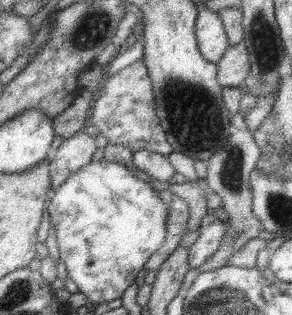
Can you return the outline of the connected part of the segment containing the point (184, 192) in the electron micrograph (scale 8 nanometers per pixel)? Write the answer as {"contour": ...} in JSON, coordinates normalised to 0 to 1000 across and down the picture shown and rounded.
{"contour":[[[637,571],[627,581],[575,584],[568,603],[627,632],[644,651],[644,676],[651,679],[644,679],[644,705],[637,705],[637,737],[675,727],[692,689],[719,670],[705,657],[705,619],[678,594],[678,571]]]}

